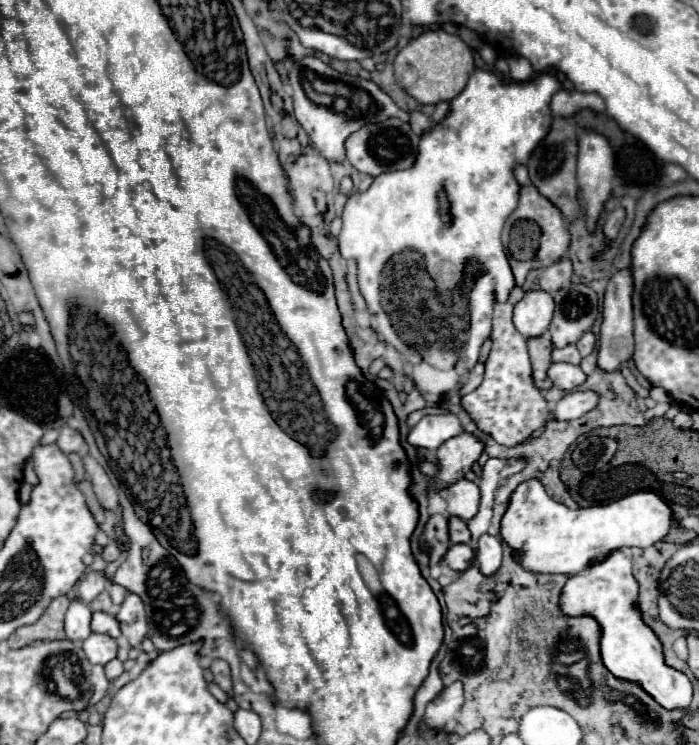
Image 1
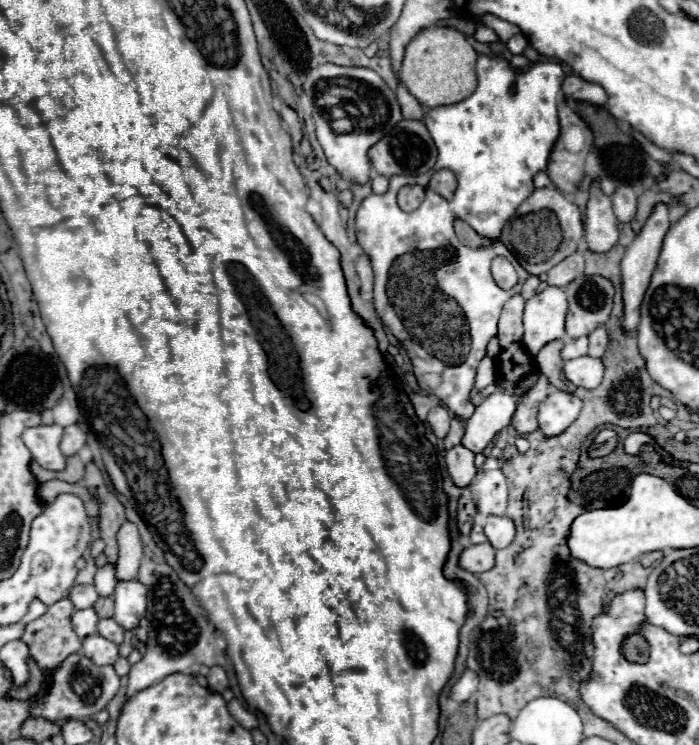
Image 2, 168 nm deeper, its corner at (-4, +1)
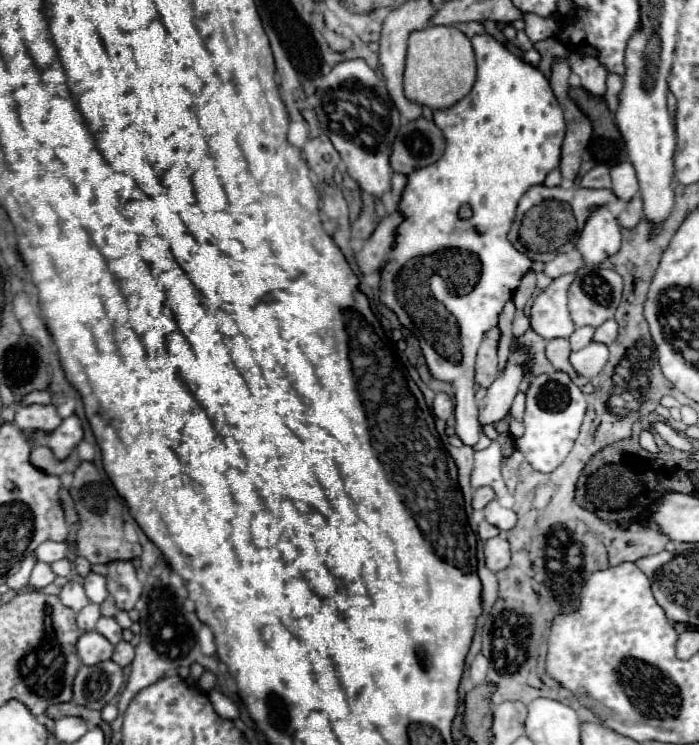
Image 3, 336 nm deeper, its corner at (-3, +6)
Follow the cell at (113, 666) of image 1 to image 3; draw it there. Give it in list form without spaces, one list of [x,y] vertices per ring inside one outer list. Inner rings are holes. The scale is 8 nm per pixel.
[[[121,640],[117,646],[115,646],[115,652],[113,652],[113,662],[117,662],[119,666],[129,666],[133,662],[133,656],[135,656],[135,648]]]

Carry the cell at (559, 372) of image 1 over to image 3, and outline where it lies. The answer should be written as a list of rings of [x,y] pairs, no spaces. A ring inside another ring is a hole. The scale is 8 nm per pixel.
[[[591,342],[587,348],[571,352],[571,364],[575,366],[575,370],[581,376],[593,378],[593,376],[597,376],[605,368],[607,356],[609,356],[609,350],[607,350],[605,344]]]

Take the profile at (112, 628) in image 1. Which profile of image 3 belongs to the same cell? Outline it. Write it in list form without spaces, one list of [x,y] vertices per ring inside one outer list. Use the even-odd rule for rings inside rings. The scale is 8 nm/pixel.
[[[101,618],[97,622],[97,628],[95,628],[99,634],[103,634],[111,644],[117,644],[121,642],[121,626],[115,622],[115,618]]]

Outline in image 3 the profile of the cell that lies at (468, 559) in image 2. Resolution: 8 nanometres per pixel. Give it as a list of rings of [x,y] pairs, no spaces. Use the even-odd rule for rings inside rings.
[[[499,534],[495,538],[489,538],[485,542],[485,558],[487,558],[487,568],[493,572],[499,572],[507,568],[511,560],[511,550],[509,550],[509,540]]]

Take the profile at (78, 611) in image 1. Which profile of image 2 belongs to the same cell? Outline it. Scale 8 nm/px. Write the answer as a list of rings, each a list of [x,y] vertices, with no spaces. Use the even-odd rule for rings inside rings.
[[[80,609],[80,611],[74,611],[72,615],[72,629],[76,631],[76,635],[80,639],[88,637],[88,635],[94,635],[96,633],[96,625],[98,625],[98,615],[94,609]]]

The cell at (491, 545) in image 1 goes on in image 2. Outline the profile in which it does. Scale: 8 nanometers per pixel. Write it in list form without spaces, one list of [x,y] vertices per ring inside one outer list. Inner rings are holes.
[[[502,515],[502,517],[488,517],[484,525],[484,533],[494,549],[504,549],[512,543],[516,529],[514,529],[512,519]]]

